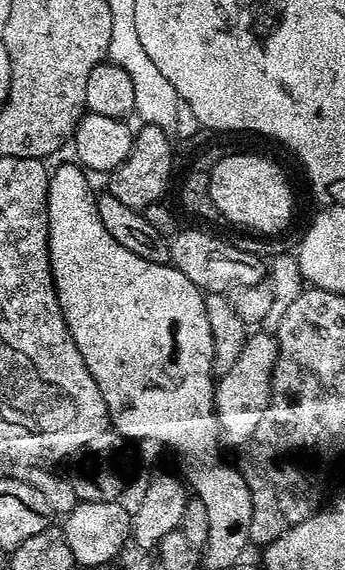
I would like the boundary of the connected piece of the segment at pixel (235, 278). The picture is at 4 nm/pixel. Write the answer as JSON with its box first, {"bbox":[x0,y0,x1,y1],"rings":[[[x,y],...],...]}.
{"bbox":[169,229,268,293],"rings":[[[186,229],[175,232],[169,238],[170,264],[182,272],[195,287],[206,293],[225,293],[233,285],[257,285],[267,276],[268,269],[254,253],[241,249],[238,245],[229,245],[210,233],[201,233],[198,229]]]}

